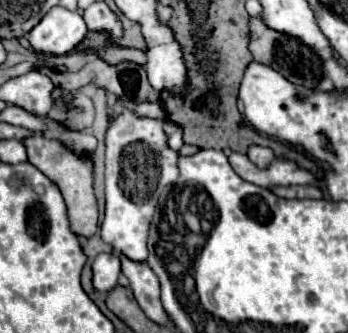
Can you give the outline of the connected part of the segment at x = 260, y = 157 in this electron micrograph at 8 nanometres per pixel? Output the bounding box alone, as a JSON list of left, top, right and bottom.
[247,146,273,166]

